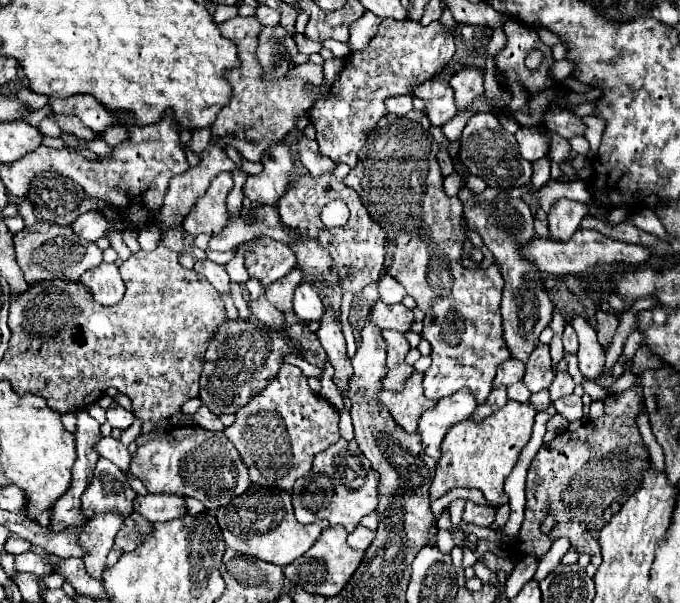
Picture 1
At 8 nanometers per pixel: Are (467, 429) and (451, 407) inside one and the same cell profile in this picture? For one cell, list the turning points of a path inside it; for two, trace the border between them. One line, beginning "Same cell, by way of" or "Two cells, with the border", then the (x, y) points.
Two cells, with the border (437, 461), (440, 459), (442, 440), (444, 440), (448, 428), (470, 417)

